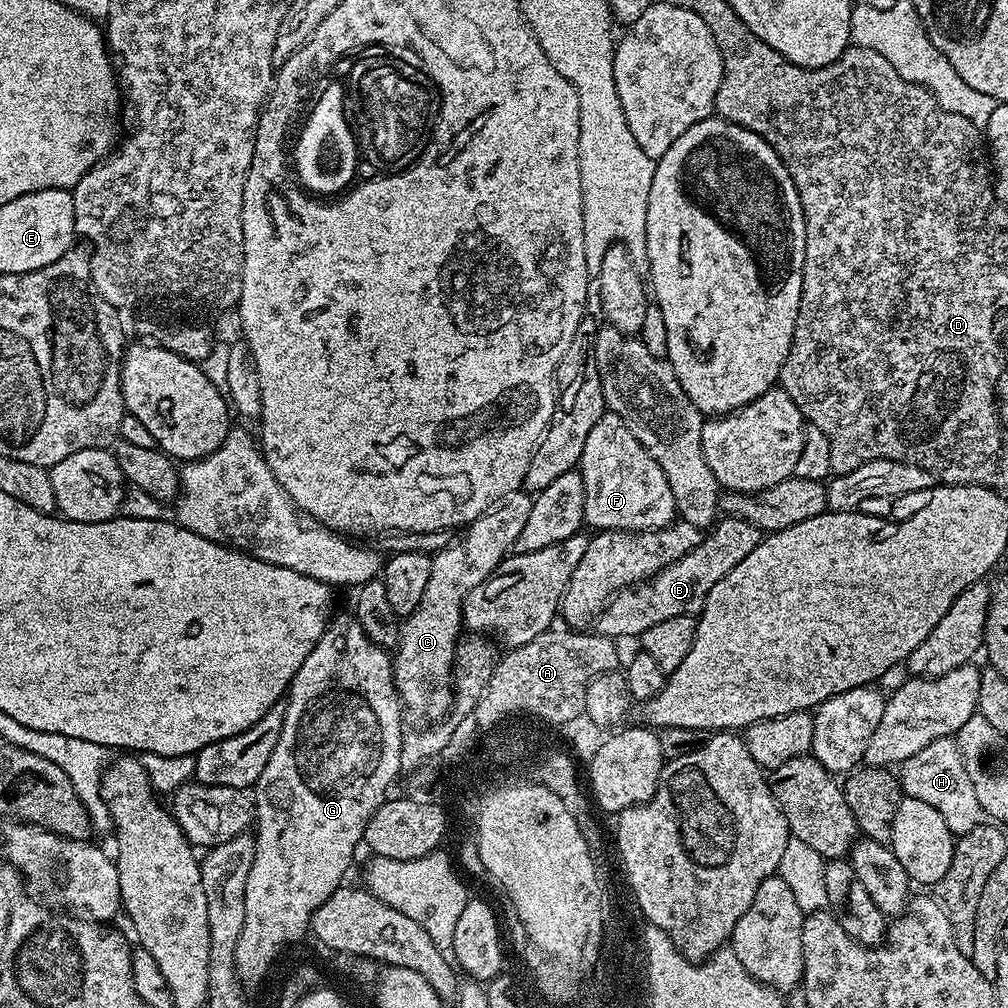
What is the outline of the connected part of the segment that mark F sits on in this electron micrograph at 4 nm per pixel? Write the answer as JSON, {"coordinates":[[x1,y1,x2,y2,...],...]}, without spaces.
{"coordinates":[[604,411,594,422,594,430,586,438,586,447,578,465,586,494,584,522,592,530,602,532,653,532,666,528,677,519,674,494,662,474,662,466,634,438,618,418]]}

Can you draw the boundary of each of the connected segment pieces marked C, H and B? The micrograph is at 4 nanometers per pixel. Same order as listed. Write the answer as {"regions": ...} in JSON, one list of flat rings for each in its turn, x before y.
{"regions":[[[523,490,511,492,499,506,479,516,463,529,464,537,432,556,430,582,418,610,403,621,400,642,392,656,392,681,403,711,428,712,428,720,439,722,452,710,452,666,456,662,456,645,462,636,464,600,515,549,518,534,530,518,533,497]],[[955,739,935,740,930,742,930,746,918,750,918,754,906,758,899,765,898,779,904,796,922,798,922,802,934,806,934,810,942,814,953,837,965,836,985,819,982,806,978,802,978,794,974,794,974,782,970,782,970,774]],[[724,516,705,535,704,541,694,546,682,558,678,558,673,564,668,564,658,574,654,574,648,580,642,580,632,585,631,588,623,588,608,601,604,611,596,617,594,628,601,636,621,638,620,636,632,636,638,638,650,626,658,626,658,622,666,622,666,618,678,618,679,616,695,617,704,609,704,600,714,590,714,586,750,550,760,545,762,533,750,522,742,518]]]}

